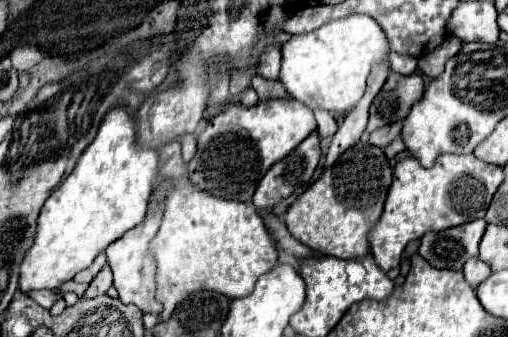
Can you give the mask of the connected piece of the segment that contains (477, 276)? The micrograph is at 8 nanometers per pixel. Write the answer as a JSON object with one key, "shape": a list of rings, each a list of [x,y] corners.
{"shape":[[[473,257],[473,259],[469,259],[469,261],[465,263],[463,273],[465,273],[467,283],[475,289],[479,283],[483,283],[483,281],[491,275],[491,269],[489,269],[479,257]]]}

